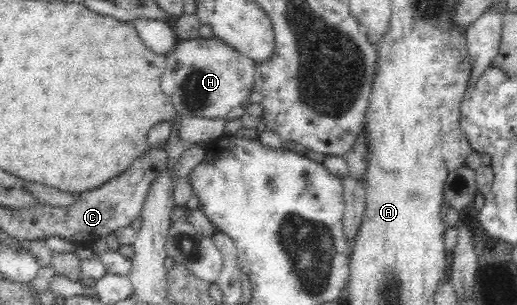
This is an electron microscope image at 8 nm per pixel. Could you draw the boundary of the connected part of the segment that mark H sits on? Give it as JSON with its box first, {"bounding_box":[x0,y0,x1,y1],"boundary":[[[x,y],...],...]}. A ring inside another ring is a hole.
{"bounding_box":[161,38,255,118],"boundary":[[[194,38],[178,40],[176,46],[166,54],[166,68],[161,78],[161,89],[177,110],[179,116],[198,116],[202,118],[226,118],[233,108],[242,106],[251,95],[254,84],[255,62],[240,54],[220,38]]]}

